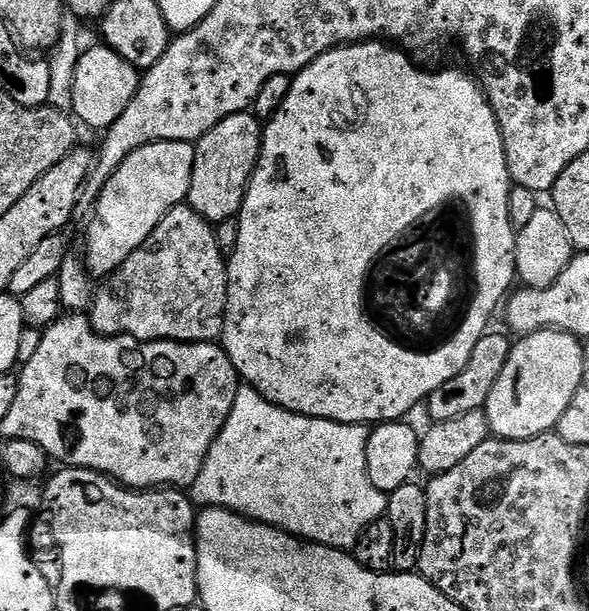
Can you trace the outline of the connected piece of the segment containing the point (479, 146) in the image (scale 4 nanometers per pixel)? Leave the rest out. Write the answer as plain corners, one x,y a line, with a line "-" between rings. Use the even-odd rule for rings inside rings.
369,40
367,42
354,42
351,46
339,46
337,50
331,50
322,56
318,56
318,60
311,62
305,70
301,70
299,74
293,77
292,83
290,84
290,90
286,94
286,98
282,100
281,106
278,107
272,118
270,118
264,126
264,139
262,140
262,148
260,149
260,159
254,168
254,176
248,185
246,200
242,204
242,208
238,215
238,221
240,223
240,227
238,228
238,244
233,248
233,250
231,250
230,257
227,259
228,295
226,296
226,312
224,313
222,345
226,353
230,356
230,360
234,364
234,368
239,372
241,379
243,379
247,385
254,387
254,389
262,396
266,396
266,400
270,400
274,404
278,404
282,408
286,408
295,414
310,416
311,418
321,418
322,420
330,420
331,422
341,422
342,424
350,424
351,426
368,426
369,424
399,422
407,419
409,417
407,414
410,413
411,410
419,404
419,402
421,405
421,403
428,399
435,390
442,388
442,384
446,384
446,380
454,380
454,376
458,376
458,372
462,372
462,368
466,368
466,363
470,360
470,356
474,356
474,344
478,344
478,340
482,340
482,336
489,333
490,326
488,326
488,321
491,320
492,313
494,313
499,306
501,309
502,303
509,297
510,291
513,289
512,282
515,283
517,281
517,231
513,230
512,225
510,224
510,208
508,207
508,197
510,196
514,183
508,176
508,165
506,164
506,152
504,151
502,132
500,131
498,120
492,111
492,106
488,103
488,97
484,95
484,91
480,88
479,81
477,81
471,73
468,73
468,75
463,74
460,70
440,70
437,74
431,74
430,71
424,70
424,68
421,68
419,65
416,65
412,70
408,70
409,60
409,55
405,53
405,51
384,40
-
447,202
465,202
465,204
468,205
468,214
472,217
472,238
476,241
476,262
474,258
474,293
472,295
472,307
468,309
468,315
464,317
462,324
454,333
452,333
451,338
449,338
447,342
439,343
435,348
412,348
416,350
407,350
407,348
404,347
407,345
401,344
399,341
393,340
391,337
388,339
387,336
383,334
385,331
381,329
375,321
373,321
370,317
369,311
366,309
366,287
370,281
370,271
376,259
379,258
393,242
397,242
403,234
407,234
408,231
421,220
435,215
432,213
434,213
439,206
446,205

